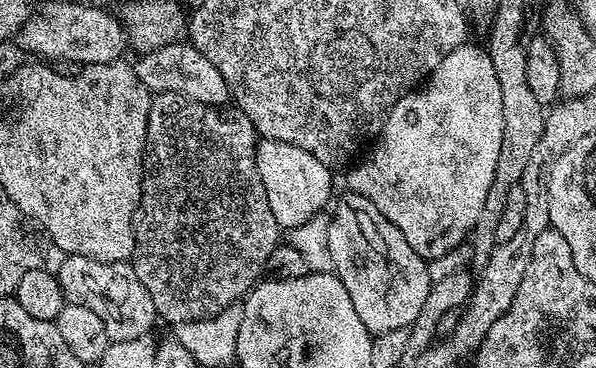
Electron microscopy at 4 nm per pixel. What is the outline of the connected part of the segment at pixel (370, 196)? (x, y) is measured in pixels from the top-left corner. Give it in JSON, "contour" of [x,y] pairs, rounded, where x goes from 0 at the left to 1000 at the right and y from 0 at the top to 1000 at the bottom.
{"contour":[[[782,117],[763,128],[705,236],[656,291],[638,361],[624,386],[626,408],[619,418],[614,413],[604,429],[607,438],[587,465],[582,514],[616,541],[616,552],[629,552],[636,584],[669,617],[676,649],[690,660],[690,682],[718,715],[748,696],[784,655],[797,617],[797,595],[804,595],[804,573],[810,573],[824,486],[831,486],[837,399],[844,399],[844,258],[837,250],[837,215],[819,130],[807,125],[805,133]]]}

